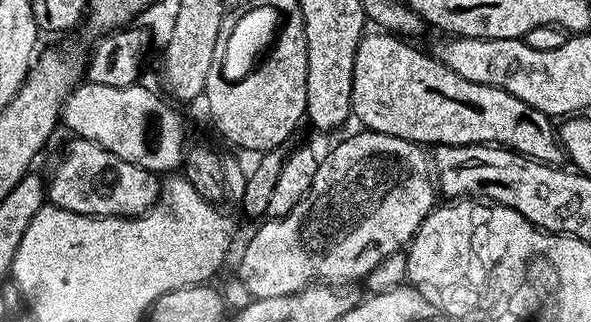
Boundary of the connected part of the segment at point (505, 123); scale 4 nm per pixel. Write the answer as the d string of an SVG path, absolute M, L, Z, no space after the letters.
M376 33L380 35L365 34L360 40L356 56L354 57L354 81L352 82L352 115L354 119L360 122L361 128L369 131L377 131L378 133L386 133L390 137L402 137L411 143L421 145L439 145L441 147L465 147L471 143L487 143L498 147L507 147L510 151L517 151L519 155L529 155L531 159L537 159L539 163L550 163L560 165L565 162L566 156L564 146L560 143L560 137L557 128L554 126L553 120L546 113L542 113L538 109L534 109L530 105L526 105L526 101L518 101L518 97L514 97L510 93L506 93L497 87L490 85L478 85L474 81L466 81L466 77L458 77L458 73L454 73L450 69L446 69L446 65L442 65L439 59L435 59L427 50L419 51L416 47L411 47L411 42L405 41L403 38L397 37L391 33Z

